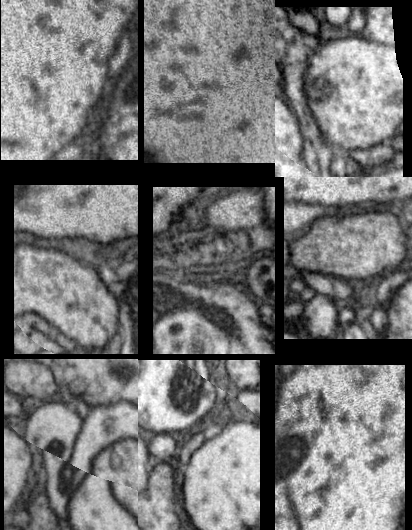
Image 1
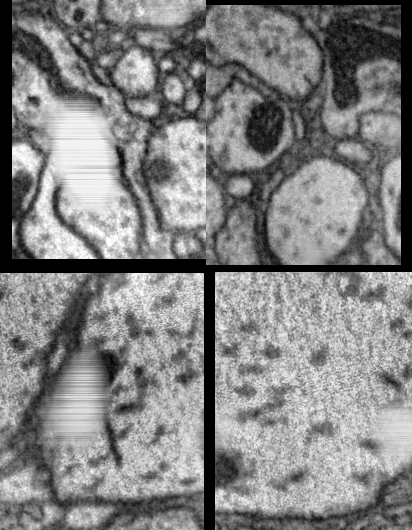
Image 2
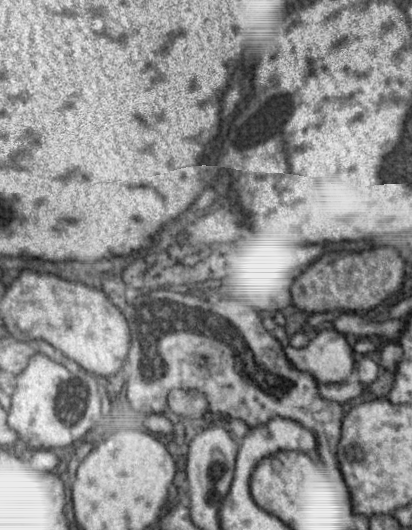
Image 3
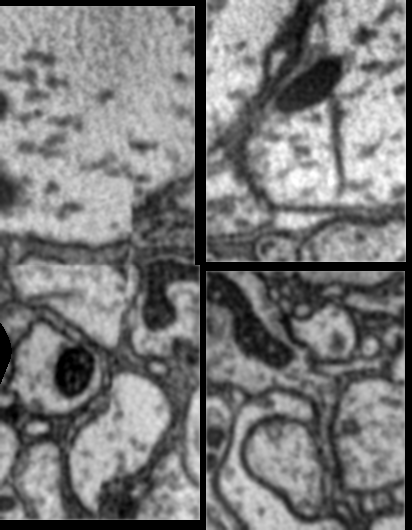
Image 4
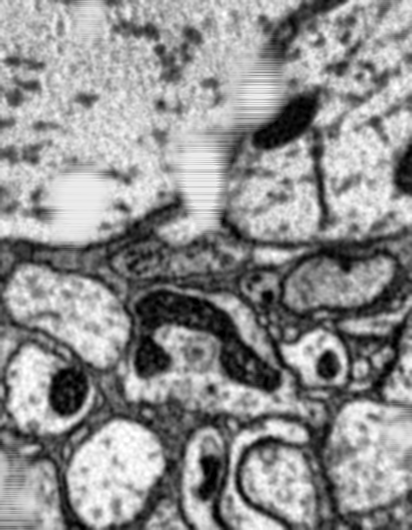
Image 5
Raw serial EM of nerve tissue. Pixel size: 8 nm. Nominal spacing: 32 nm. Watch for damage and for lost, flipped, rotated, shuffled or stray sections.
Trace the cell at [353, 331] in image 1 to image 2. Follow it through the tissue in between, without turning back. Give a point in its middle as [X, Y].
[173, 89]

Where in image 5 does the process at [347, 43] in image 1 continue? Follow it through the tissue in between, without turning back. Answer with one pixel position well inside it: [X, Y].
[375, 454]

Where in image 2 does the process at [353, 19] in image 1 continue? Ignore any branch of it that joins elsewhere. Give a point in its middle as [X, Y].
[191, 103]

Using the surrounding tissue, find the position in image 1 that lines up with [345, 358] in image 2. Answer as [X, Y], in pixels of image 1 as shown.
[263, 58]

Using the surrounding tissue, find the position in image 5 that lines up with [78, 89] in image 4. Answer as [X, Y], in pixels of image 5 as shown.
[62, 93]

